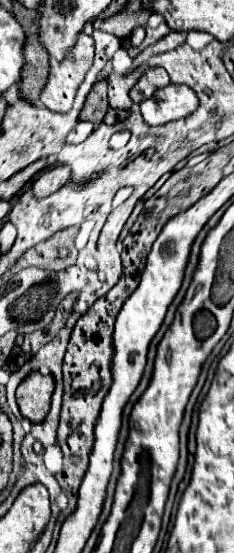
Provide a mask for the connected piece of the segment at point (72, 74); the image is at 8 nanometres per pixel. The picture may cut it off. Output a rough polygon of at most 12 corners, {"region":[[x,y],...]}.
{"region":[[79,33],[63,61],[49,59],[39,103],[65,113],[93,61],[93,37]]}

